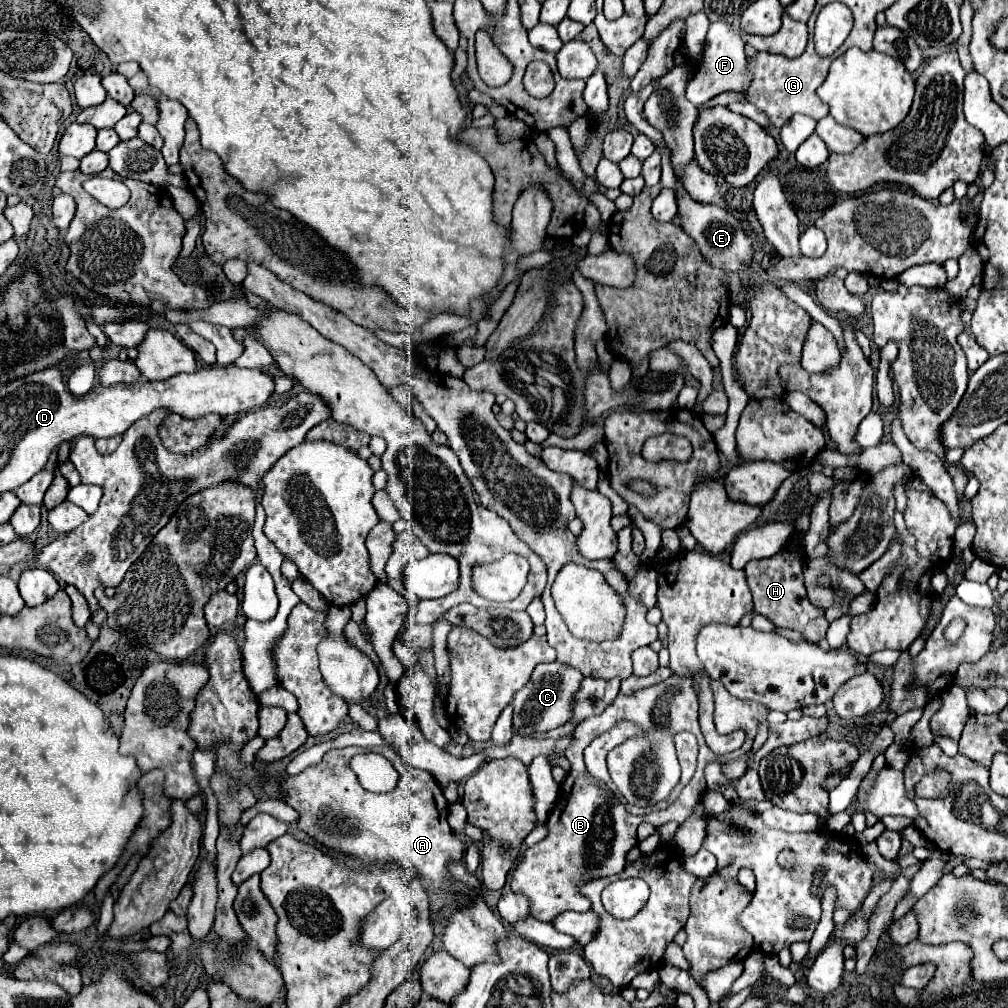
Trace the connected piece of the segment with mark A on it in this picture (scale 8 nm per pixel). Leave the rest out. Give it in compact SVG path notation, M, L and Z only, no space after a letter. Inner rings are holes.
M358 747L332 749L318 765L304 769L296 777L288 777L282 789L288 789L286 803L300 813L298 827L312 835L318 845L360 857L366 865L394 861L404 869L416 867L418 877L424 879L428 889L450 885L446 863L462 859L464 845L446 817L440 817L438 807L446 805L440 785L428 771L416 767L412 771L390 747L378 747L376 751L388 757L400 773L392 793L370 793L362 789L356 773L348 767L348 761L360 753Z

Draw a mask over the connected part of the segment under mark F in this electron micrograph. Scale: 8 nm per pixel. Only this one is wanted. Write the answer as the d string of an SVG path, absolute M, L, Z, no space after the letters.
M710 23L708 35L706 35L706 45L704 45L704 71L698 71L694 75L694 79L688 83L686 97L698 107L700 103L704 103L724 91L742 91L744 83L748 83L748 81L750 81L750 77L746 71L746 55L744 55L742 37L724 23Z

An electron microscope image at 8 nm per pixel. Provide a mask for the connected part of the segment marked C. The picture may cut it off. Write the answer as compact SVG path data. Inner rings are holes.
M560 661L536 665L528 685L524 685L524 689L520 689L512 699L512 705L514 705L512 725L518 729L518 735L524 739L530 739L532 733L546 733L570 721L572 697L576 695L576 689L580 689L582 679L584 675L578 669L564 665Z

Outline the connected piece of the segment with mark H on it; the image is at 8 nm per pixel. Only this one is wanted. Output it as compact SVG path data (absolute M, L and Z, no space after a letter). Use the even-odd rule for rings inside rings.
M792 545L792 551L782 549L780 553L776 553L776 557L750 561L744 567L744 571L746 571L748 587L754 597L756 613L764 615L774 625L798 631L810 643L818 643L820 639L826 637L830 623L824 617L824 609L812 605L808 599L806 585L804 585L804 573L802 573L804 571L804 553L800 551L800 547Z

